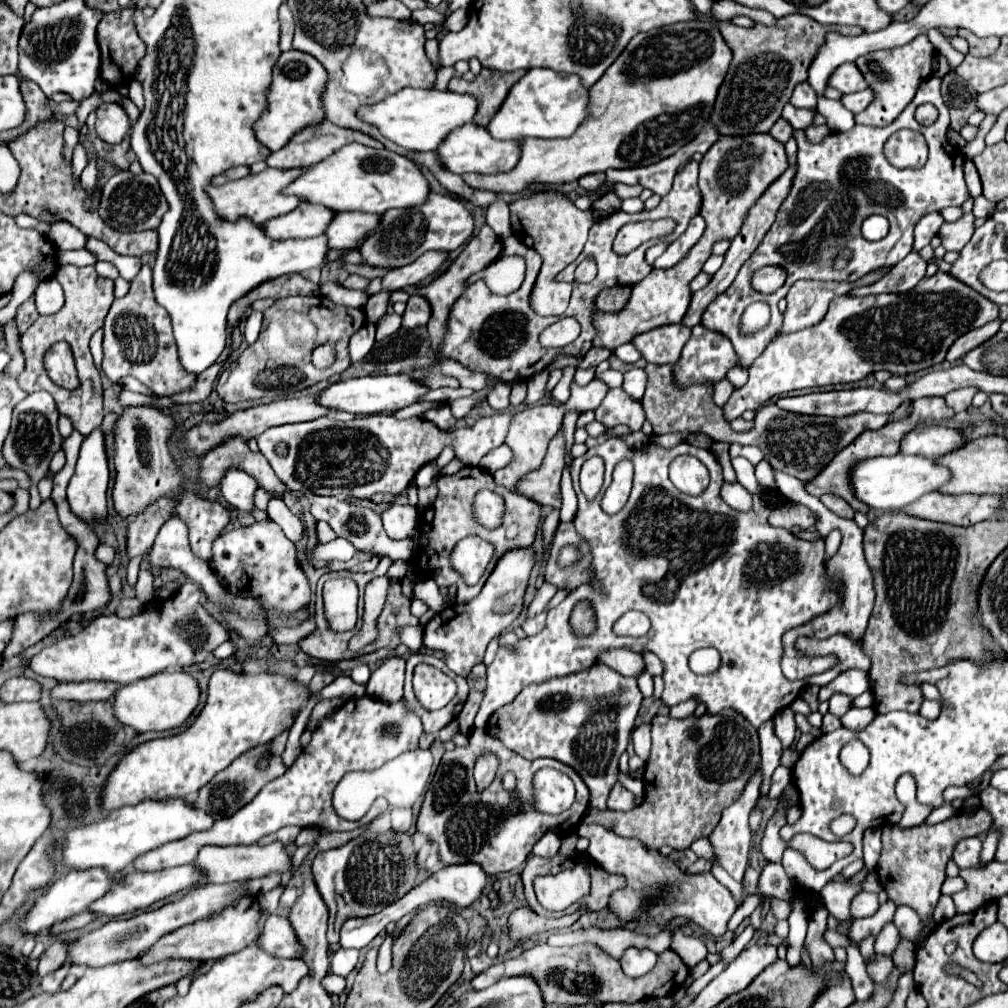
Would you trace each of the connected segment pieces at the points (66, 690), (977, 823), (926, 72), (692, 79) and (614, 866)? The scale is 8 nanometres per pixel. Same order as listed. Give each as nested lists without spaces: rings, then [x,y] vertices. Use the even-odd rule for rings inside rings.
[[[74,682],[74,684],[58,684],[52,690],[54,700],[74,700],[74,702],[94,702],[94,700],[110,700],[114,692],[118,692],[118,684],[110,682]]]
[[[980,808],[972,814],[958,812],[954,818],[948,818],[938,824],[920,824],[904,830],[900,826],[886,826],[882,830],[882,854],[876,868],[880,882],[888,890],[890,900],[894,900],[896,904],[906,904],[912,910],[916,910],[924,924],[922,932],[914,938],[914,956],[918,948],[924,944],[926,936],[936,928],[932,912],[936,908],[940,888],[946,878],[946,862],[950,860],[956,842],[968,836],[984,834],[986,828],[990,828],[990,824],[992,824],[990,814],[984,808]]]
[[[922,34],[922,36],[916,36],[912,42],[908,42],[904,46],[890,48],[890,50],[868,52],[866,56],[860,56],[856,60],[856,66],[860,68],[868,86],[872,88],[874,100],[870,102],[870,106],[864,112],[856,114],[856,124],[866,124],[866,126],[880,128],[880,126],[886,126],[886,124],[894,122],[900,116],[900,112],[914,98],[914,92],[918,90],[918,86],[934,74],[934,70],[932,70],[934,54],[936,54],[936,48],[928,40],[928,36]]]
[[[708,20],[680,22],[648,32],[636,34],[626,50],[616,58],[616,62],[604,72],[604,76],[590,88],[590,118],[578,126],[578,130],[568,138],[558,140],[524,140],[522,156],[514,170],[506,174],[480,176],[466,174],[464,182],[472,188],[492,190],[492,192],[524,192],[526,184],[532,182],[572,182],[584,174],[602,172],[608,168],[634,168],[656,164],[666,156],[672,156],[694,140],[710,120],[718,88],[726,78],[726,68],[730,68],[730,46],[722,40],[718,28]]]
[[[582,822],[576,830],[578,836],[590,840],[588,854],[606,868],[606,872],[622,874],[626,878],[626,888],[610,896],[610,908],[622,920],[670,920],[672,916],[686,916],[688,920],[700,924],[712,936],[724,936],[728,930],[728,920],[736,912],[734,894],[722,886],[710,872],[684,874],[674,864],[674,860],[662,856],[658,850],[648,850],[636,838],[622,838],[602,824]]]

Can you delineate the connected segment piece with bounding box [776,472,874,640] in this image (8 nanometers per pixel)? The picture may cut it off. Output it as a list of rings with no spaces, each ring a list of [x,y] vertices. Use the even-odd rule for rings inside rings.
[[[776,472],[776,482],[778,482],[778,490],[784,496],[790,496],[790,500],[796,500],[796,502],[804,504],[806,508],[810,508],[812,512],[816,512],[817,522],[815,528],[820,535],[823,535],[823,529],[833,529],[833,527],[842,532],[840,550],[828,560],[828,574],[830,576],[838,576],[844,582],[844,600],[832,612],[814,618],[812,622],[808,622],[802,628],[832,628],[832,634],[846,632],[846,634],[850,634],[850,638],[860,640],[864,630],[866,630],[866,626],[868,626],[868,618],[870,618],[870,612],[872,612],[872,606],[874,606],[872,574],[870,574],[870,568],[868,568],[864,552],[862,552],[862,530],[856,526],[854,520],[846,520],[846,518],[840,518],[834,512],[830,512],[818,498],[810,496],[806,492],[806,488],[802,488],[802,484],[796,478],[792,478],[788,474],[782,474],[782,472]]]

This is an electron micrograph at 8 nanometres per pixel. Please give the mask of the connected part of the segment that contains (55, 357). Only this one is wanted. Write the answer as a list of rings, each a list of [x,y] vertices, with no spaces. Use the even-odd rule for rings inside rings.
[[[56,342],[54,346],[50,346],[50,350],[46,352],[46,372],[50,378],[54,378],[54,382],[66,390],[74,390],[78,388],[78,376],[76,376],[76,368],[74,368],[74,358],[70,352],[70,346],[66,342]]]

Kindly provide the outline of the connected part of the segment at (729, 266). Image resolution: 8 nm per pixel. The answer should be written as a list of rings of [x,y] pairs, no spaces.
[[[790,166],[778,180],[774,180],[774,184],[770,184],[770,188],[768,188],[768,190],[762,194],[762,198],[756,202],[756,206],[750,208],[750,212],[748,212],[748,216],[746,216],[746,220],[744,220],[744,226],[742,226],[742,230],[740,230],[740,234],[730,242],[730,248],[728,248],[728,252],[726,252],[726,260],[724,260],[722,268],[714,274],[712,282],[710,282],[706,288],[694,292],[692,302],[690,302],[690,308],[688,308],[682,324],[686,324],[688,328],[700,324],[702,312],[708,308],[710,300],[714,300],[718,294],[722,294],[722,292],[734,282],[734,276],[738,274],[738,270],[742,268],[742,264],[752,256],[754,248],[762,242],[762,236],[766,236],[766,228],[770,228],[770,224],[774,224],[776,212],[778,212],[778,208],[782,206],[782,200],[786,198],[786,192],[790,192],[790,184],[792,184],[792,180],[794,180],[794,172],[796,172],[796,166]]]

